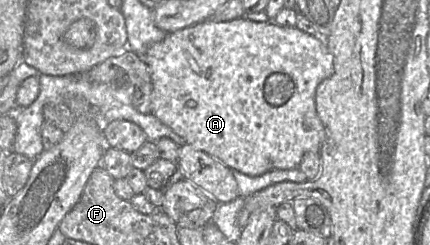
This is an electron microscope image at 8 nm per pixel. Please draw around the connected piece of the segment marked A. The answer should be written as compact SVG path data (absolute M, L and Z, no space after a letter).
M245 16L225 22L207 19L175 32L167 33L163 40L151 45L140 57L148 66L153 85L151 114L177 135L184 138L186 144L216 158L231 170L237 170L247 176L255 177L272 170L294 169L299 167L306 153L318 153L320 151L325 139L325 129L316 111L315 93L317 86L334 72L333 56L327 48L325 39L320 36L312 36L297 27L280 26L274 21L251 21Z

